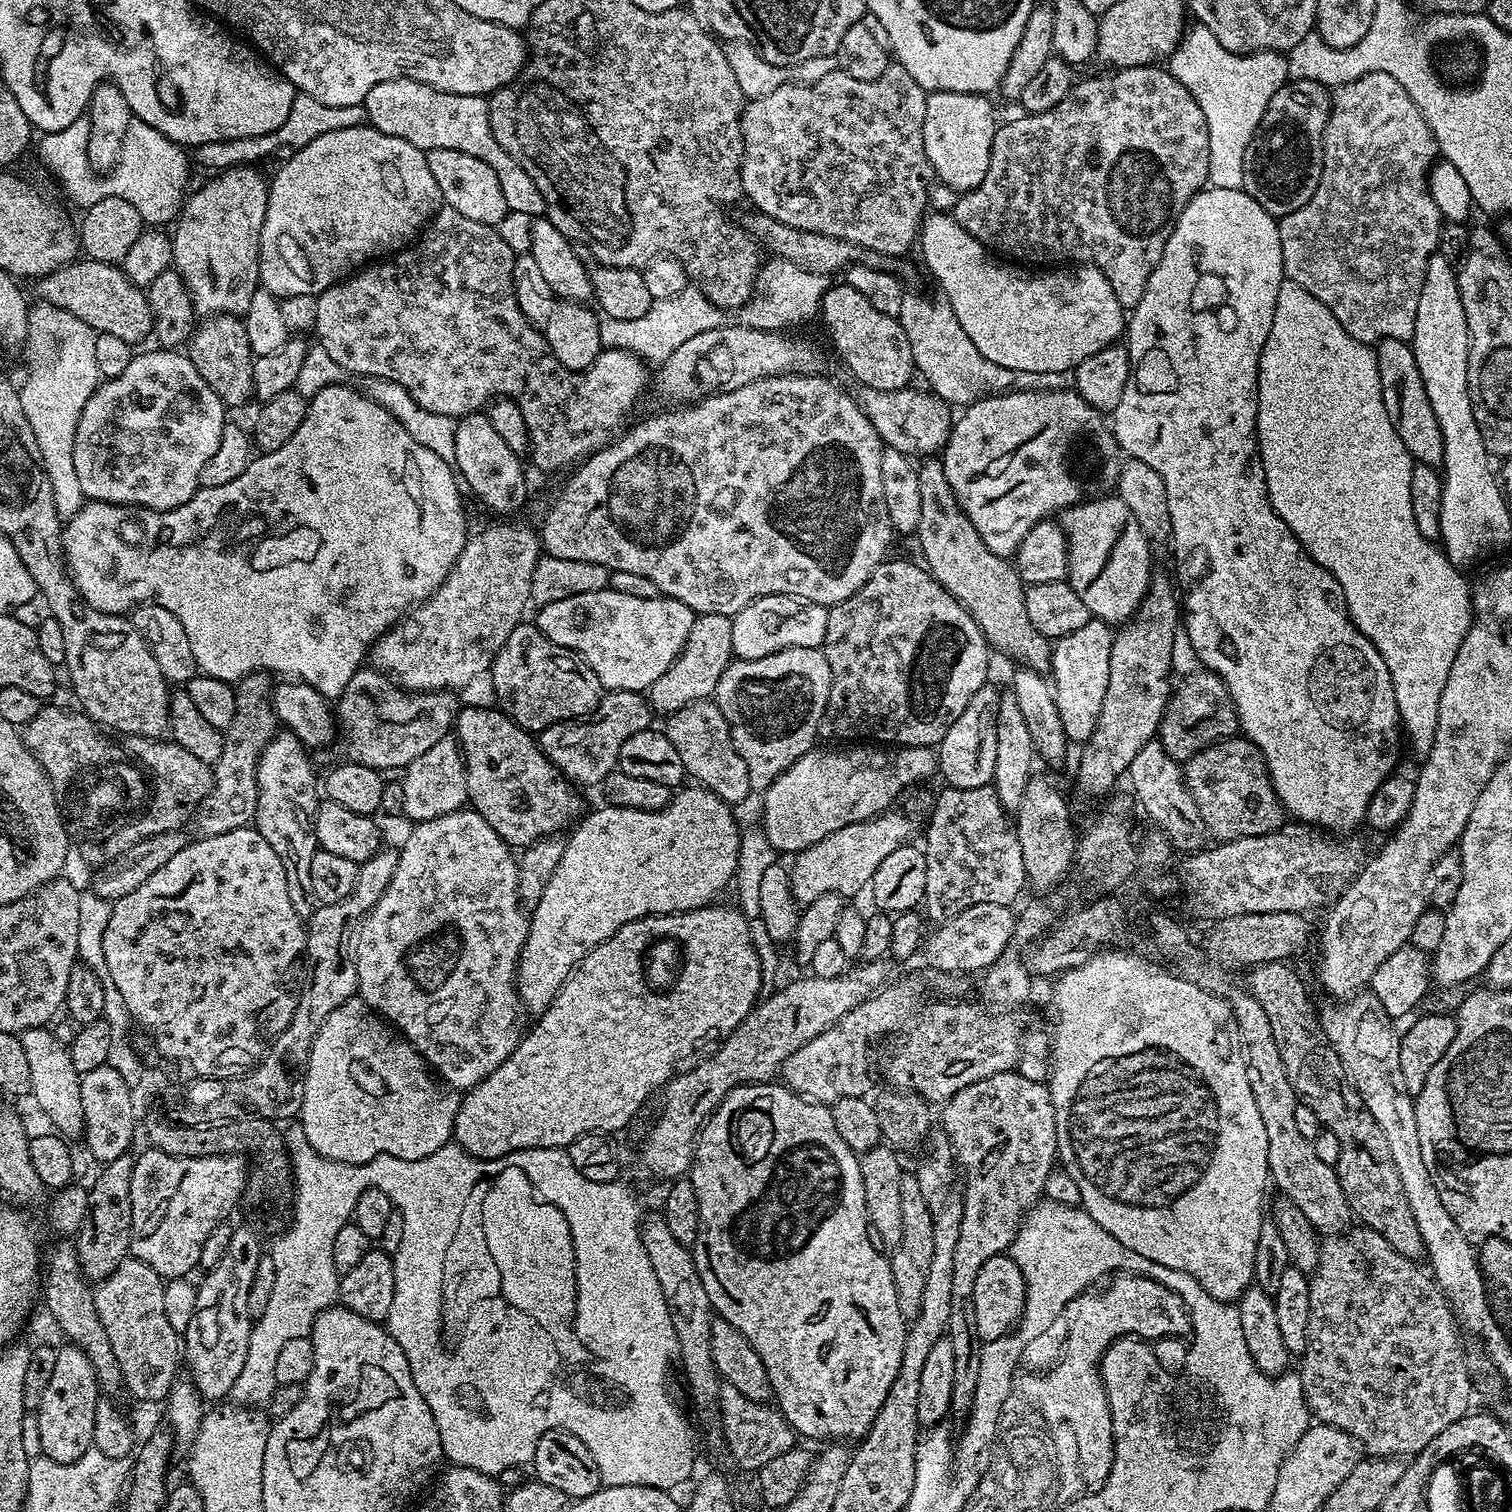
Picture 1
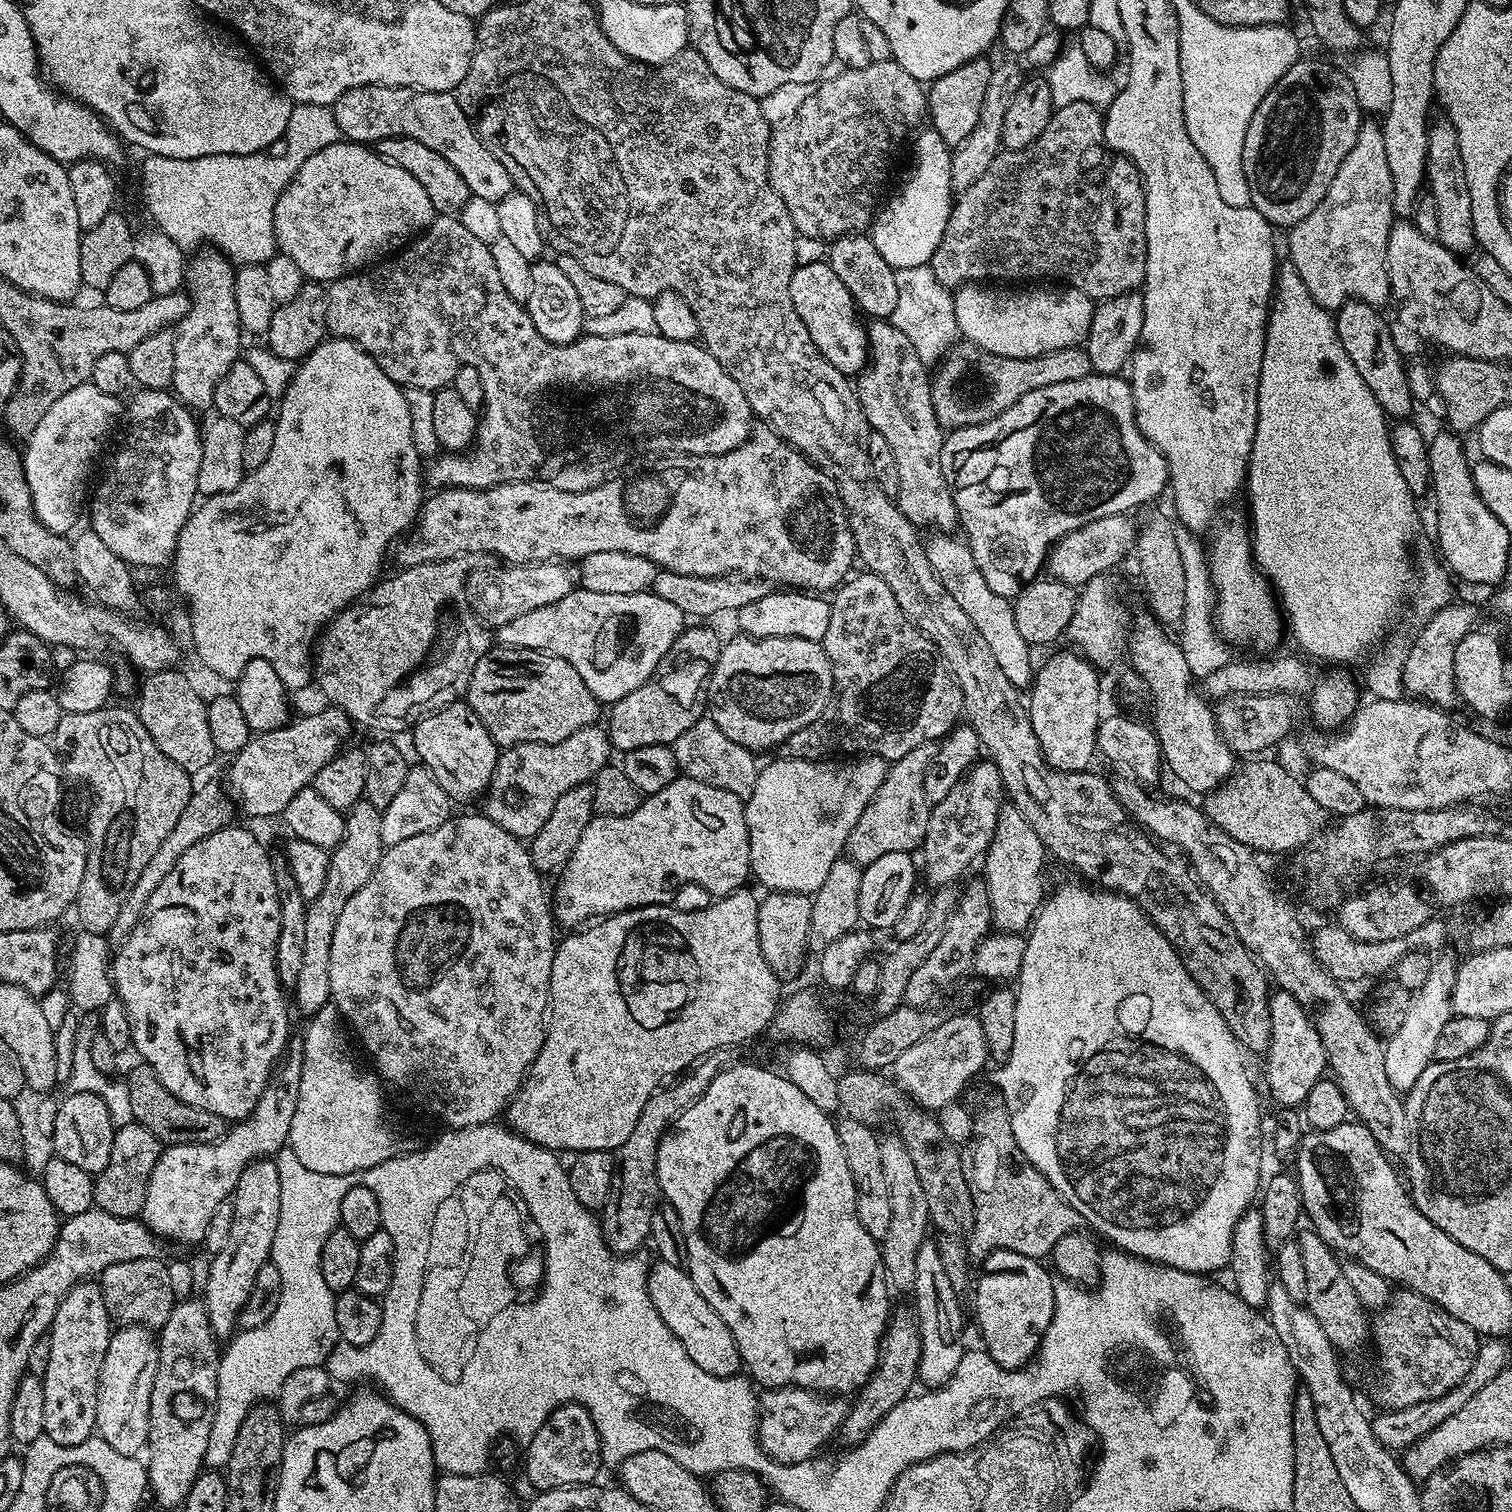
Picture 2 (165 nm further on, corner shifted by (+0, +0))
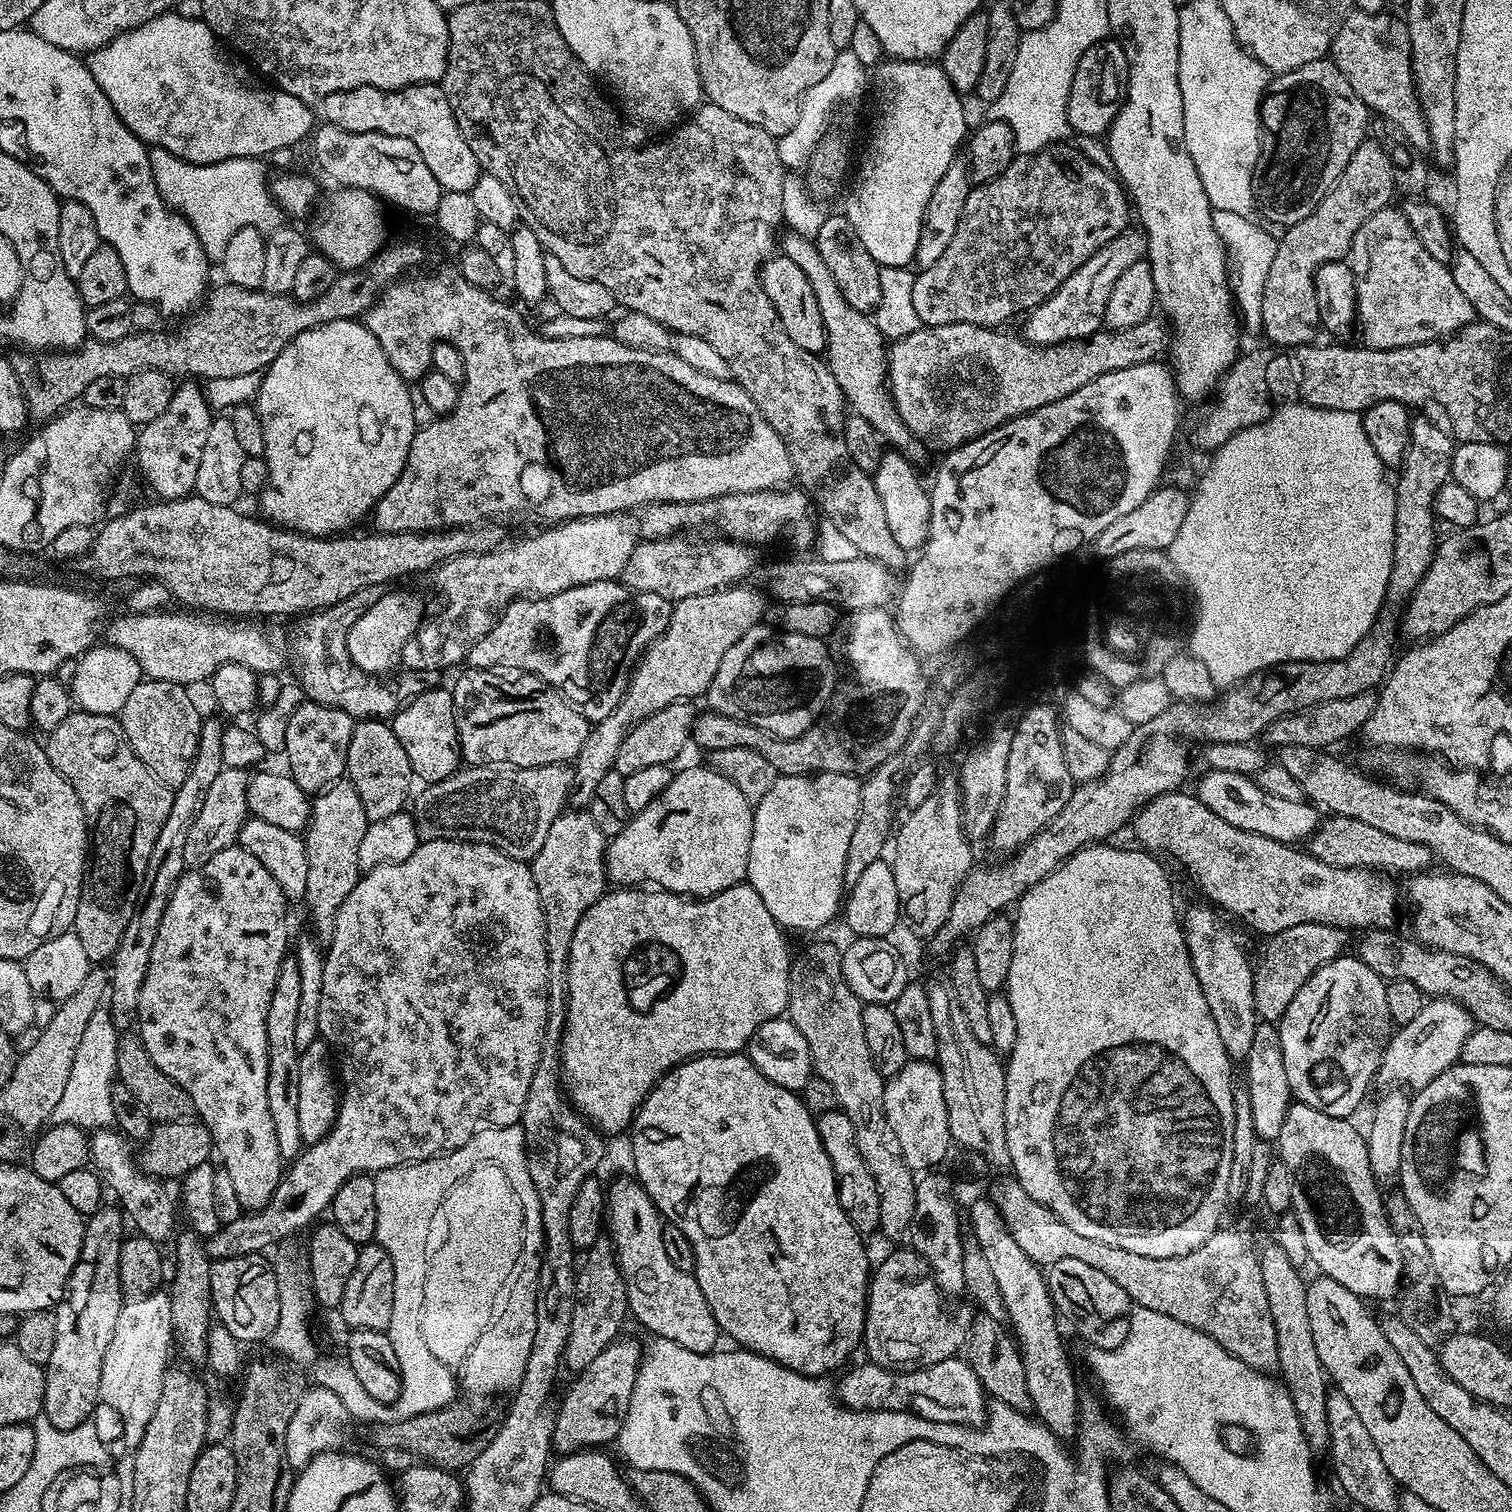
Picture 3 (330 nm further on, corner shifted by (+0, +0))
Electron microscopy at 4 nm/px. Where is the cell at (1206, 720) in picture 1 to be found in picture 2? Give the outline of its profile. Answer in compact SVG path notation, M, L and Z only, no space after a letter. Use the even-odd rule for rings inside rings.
M1244 694L1244 695L1238 695L1238 696L1226 696L1226 697L1223 697L1223 699L1219 701L1219 703L1217 703L1220 705L1218 706L1215 705L1215 708L1214 708L1214 715L1216 718L1216 729L1220 731L1220 737L1223 738L1223 740L1226 742L1226 746L1228 747L1230 751L1232 751L1233 754L1241 754L1240 752L1256 752L1252 754L1264 754L1264 753L1267 753L1267 752L1264 752L1267 750L1267 748L1272 748L1275 746L1276 743L1279 742L1279 740L1286 739L1287 736L1291 734L1292 727L1294 727L1295 724L1298 723L1300 719L1303 718L1303 716L1305 719L1306 708L1305 708L1305 705L1303 708L1303 706L1300 705L1300 703L1301 701L1297 699L1297 697L1285 696L1283 694L1279 696L1266 696L1263 694Z

